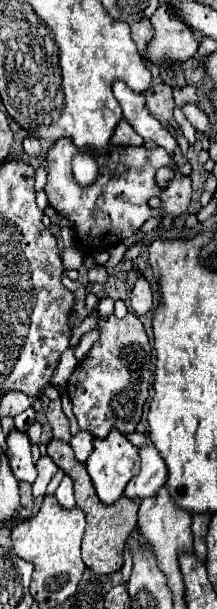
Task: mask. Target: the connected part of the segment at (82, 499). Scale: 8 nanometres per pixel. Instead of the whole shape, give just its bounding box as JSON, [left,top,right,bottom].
[48,440,138,574]

